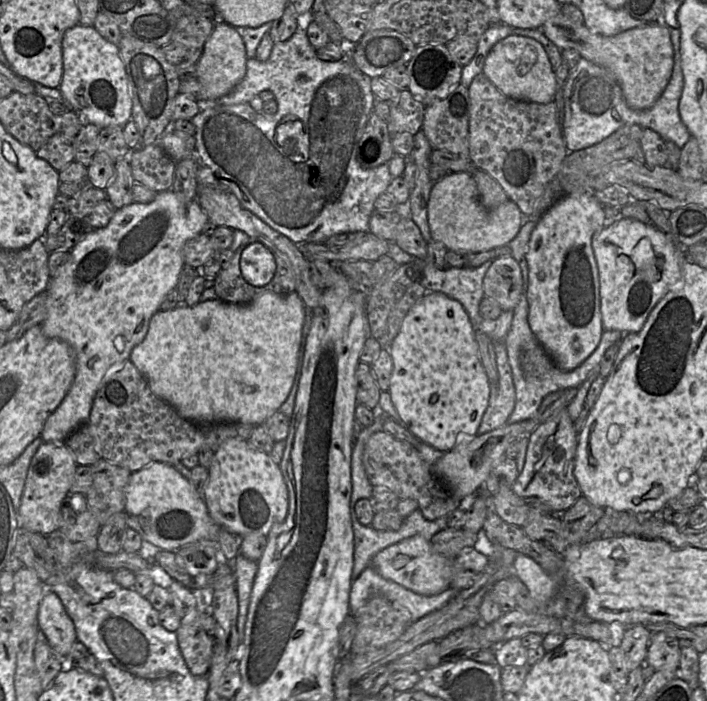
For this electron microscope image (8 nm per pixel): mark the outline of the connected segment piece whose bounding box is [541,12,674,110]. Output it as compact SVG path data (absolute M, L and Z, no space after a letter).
M562 12L541 27L543 34L558 48L576 50L580 56L610 71L617 80L627 105L635 110L652 107L665 90L673 71L674 50L668 27L660 23L629 29L614 36L591 32Z

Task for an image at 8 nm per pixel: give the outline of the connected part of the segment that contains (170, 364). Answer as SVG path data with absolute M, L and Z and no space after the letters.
M296 291L284 295L265 292L248 304L228 303L217 299L197 303L193 306L179 305L167 311L158 310L151 317L145 338L132 349L129 360L144 376L152 393L171 405L184 419L200 426L219 422L258 426L263 424L268 417L280 409L290 393L297 370L304 319L305 306Z

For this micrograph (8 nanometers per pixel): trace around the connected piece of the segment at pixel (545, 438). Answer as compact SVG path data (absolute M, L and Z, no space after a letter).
M567 408L538 426L528 437L527 453L523 470L512 486L519 497L536 497L544 502L552 513L564 513L582 496L573 474L578 435Z

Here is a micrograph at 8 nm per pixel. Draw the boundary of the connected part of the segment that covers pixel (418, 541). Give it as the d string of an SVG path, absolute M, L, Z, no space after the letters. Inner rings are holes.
M415 535L378 552L373 557L370 566L386 580L393 581L416 594L433 596L449 588L452 576L452 559L435 553L429 540L421 535ZM395 558L405 559L406 564L400 569L394 568L393 561Z

